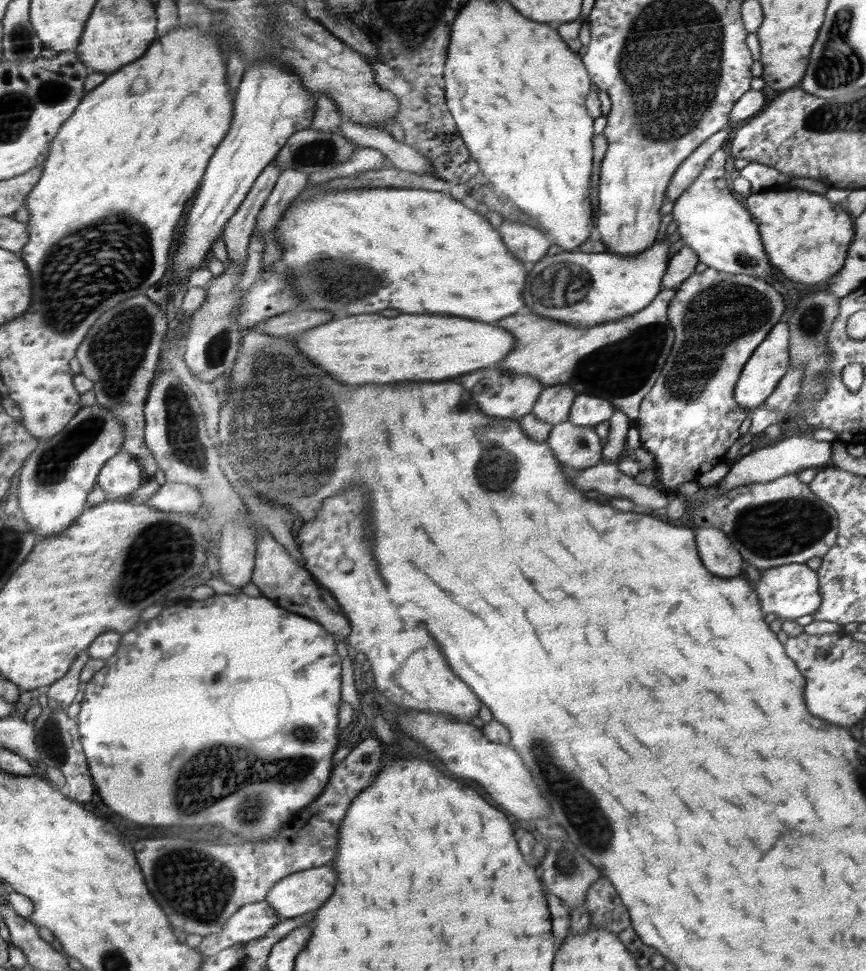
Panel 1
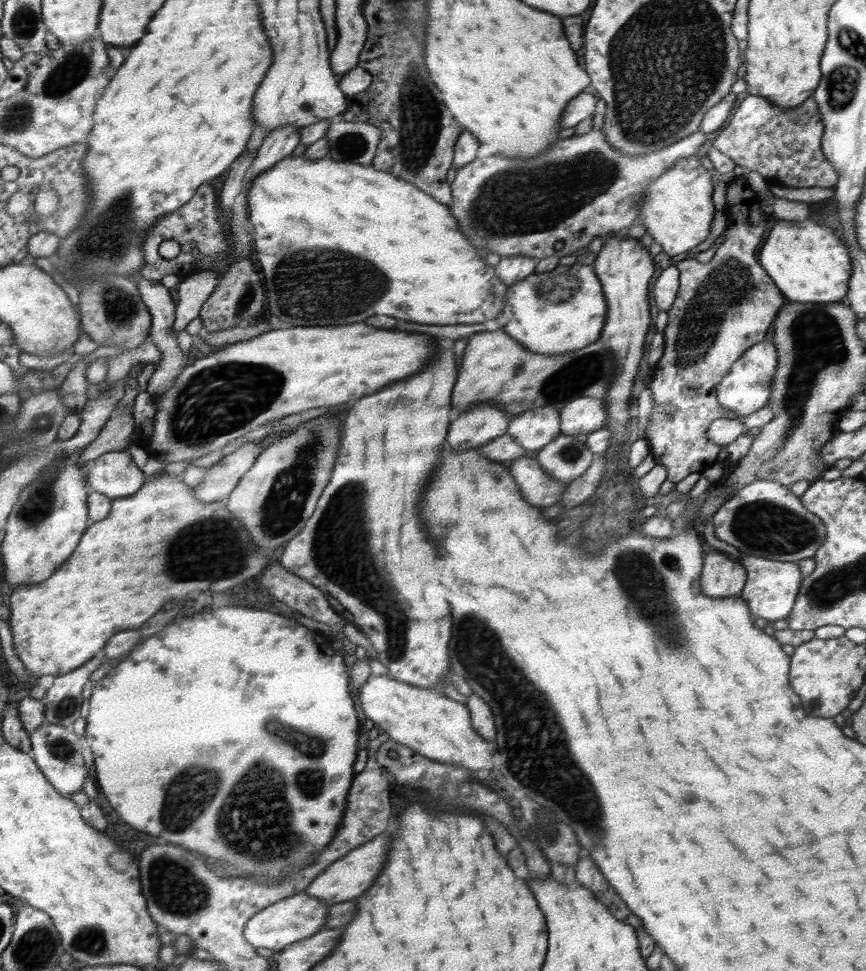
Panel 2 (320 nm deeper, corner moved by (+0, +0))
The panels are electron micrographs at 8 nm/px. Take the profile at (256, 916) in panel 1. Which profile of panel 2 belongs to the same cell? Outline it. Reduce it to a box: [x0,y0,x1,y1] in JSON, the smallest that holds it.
[243,893,328,951]

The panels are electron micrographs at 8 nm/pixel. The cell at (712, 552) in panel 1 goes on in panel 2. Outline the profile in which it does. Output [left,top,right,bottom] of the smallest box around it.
[700,550,747,598]

